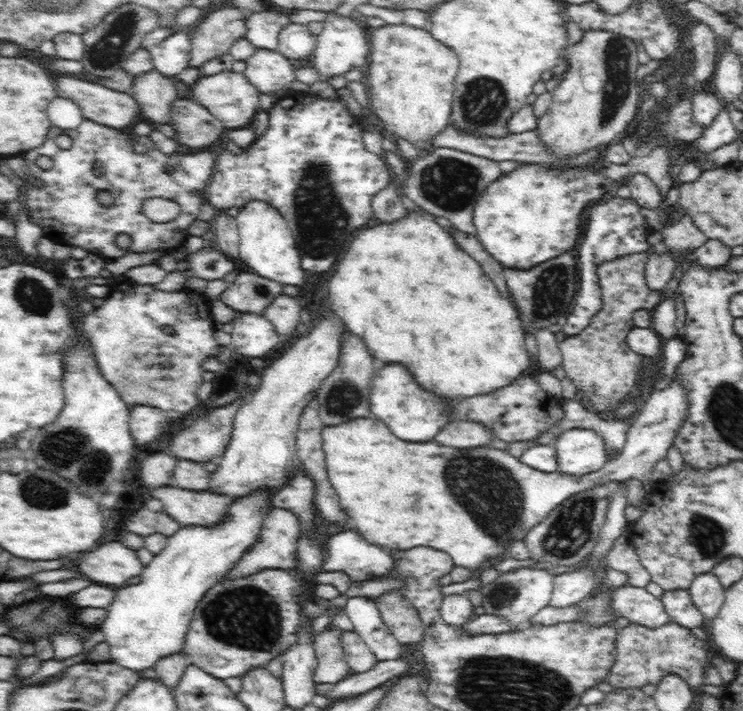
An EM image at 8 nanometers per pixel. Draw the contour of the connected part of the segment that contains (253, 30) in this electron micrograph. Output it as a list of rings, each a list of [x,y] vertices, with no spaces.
[[[272,8],[247,12],[246,27],[249,42],[258,49],[277,50],[278,31],[285,24],[292,23],[287,16]]]

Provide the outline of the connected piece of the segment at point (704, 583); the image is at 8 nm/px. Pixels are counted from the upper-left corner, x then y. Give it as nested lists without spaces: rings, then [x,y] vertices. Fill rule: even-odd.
[[[712,571],[696,575],[688,589],[692,601],[704,613],[704,618],[714,618],[725,603],[726,587]]]

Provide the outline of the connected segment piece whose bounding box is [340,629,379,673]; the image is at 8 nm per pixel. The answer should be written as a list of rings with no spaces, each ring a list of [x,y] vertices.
[[[341,630],[340,639],[346,662],[355,673],[370,671],[376,666],[379,660],[370,649],[366,648],[362,637],[356,631]]]

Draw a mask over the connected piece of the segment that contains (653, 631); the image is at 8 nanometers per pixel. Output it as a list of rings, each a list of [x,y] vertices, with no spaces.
[[[630,624],[617,630],[615,638],[616,658],[609,672],[608,682],[612,687],[628,688],[642,687],[648,682],[656,683],[664,679],[668,674],[677,675],[684,679],[687,686],[698,688],[704,682],[704,666],[708,660],[706,642],[692,635],[689,628],[682,628],[679,624],[664,624],[658,628],[648,628],[640,624]]]

